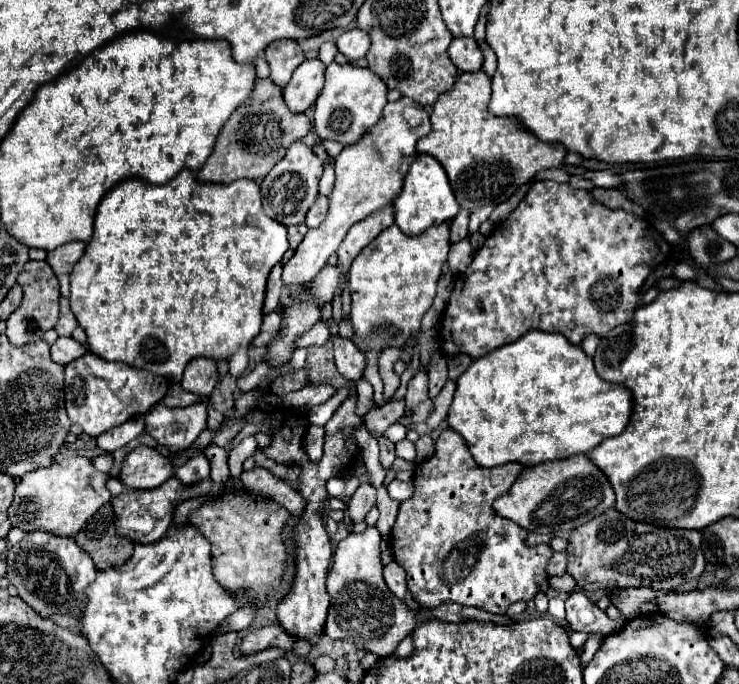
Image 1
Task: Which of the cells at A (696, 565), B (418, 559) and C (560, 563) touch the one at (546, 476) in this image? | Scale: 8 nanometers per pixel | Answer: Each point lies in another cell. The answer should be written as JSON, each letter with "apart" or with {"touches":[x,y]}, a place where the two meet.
{"A":{"touches":[593,518]},"B":{"touches":[505,516]},"C":"apart"}

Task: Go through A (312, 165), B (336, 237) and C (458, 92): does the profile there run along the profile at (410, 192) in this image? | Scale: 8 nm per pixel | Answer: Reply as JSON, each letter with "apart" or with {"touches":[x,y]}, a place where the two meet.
{"A":"apart","B":{"touches":[403,178]},"C":{"touches":[446,175]}}

